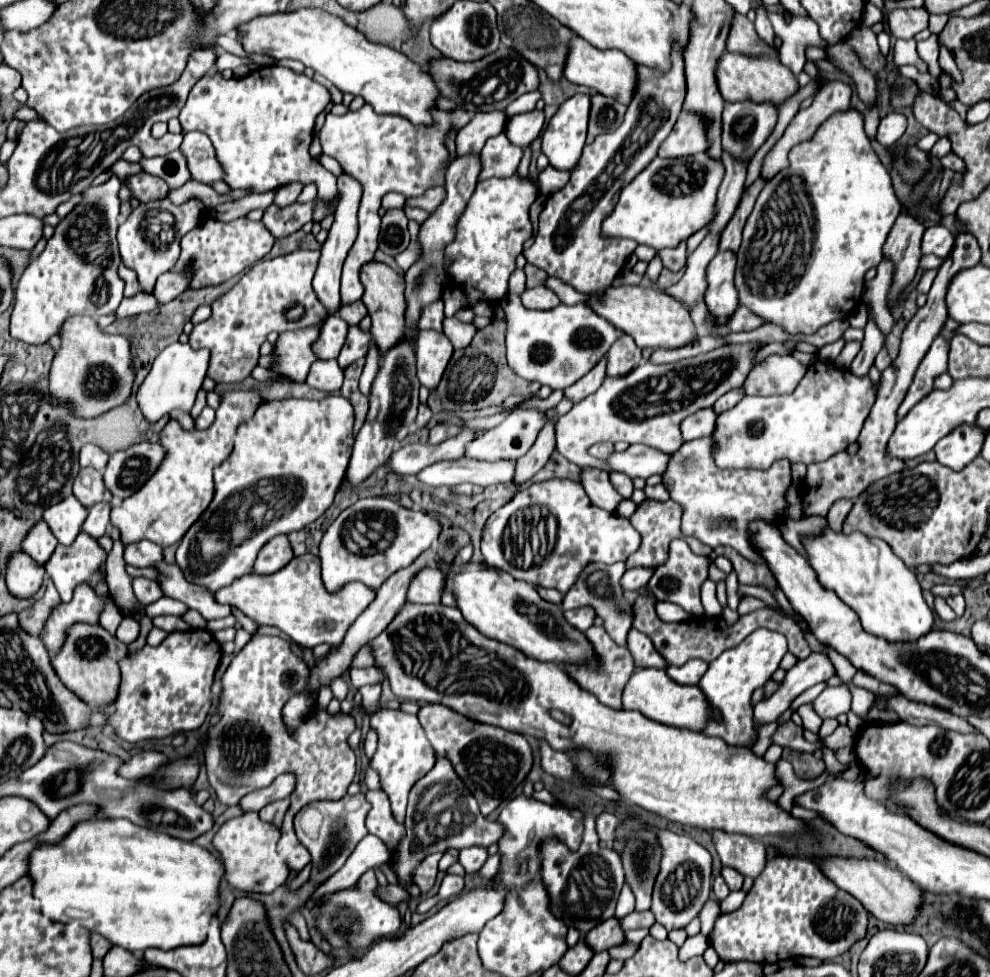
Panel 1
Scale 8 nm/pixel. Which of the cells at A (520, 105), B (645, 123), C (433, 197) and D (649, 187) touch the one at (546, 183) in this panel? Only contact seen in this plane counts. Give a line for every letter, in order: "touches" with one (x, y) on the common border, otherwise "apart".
A: apart
B: touches (562, 186)
C: apart
D: apart

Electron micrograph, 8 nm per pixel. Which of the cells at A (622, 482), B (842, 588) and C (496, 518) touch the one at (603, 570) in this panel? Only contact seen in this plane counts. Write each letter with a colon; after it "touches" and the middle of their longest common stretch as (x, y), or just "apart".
A: apart
B: apart
C: touches (588, 564)

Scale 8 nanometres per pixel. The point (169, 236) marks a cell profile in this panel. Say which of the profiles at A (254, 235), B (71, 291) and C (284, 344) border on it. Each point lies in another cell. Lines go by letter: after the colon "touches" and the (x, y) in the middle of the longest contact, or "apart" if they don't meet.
A: touches (181, 239)
B: touches (118, 244)
C: apart

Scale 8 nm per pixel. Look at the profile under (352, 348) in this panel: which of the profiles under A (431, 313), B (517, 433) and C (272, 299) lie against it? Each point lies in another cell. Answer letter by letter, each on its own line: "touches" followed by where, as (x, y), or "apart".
A: apart
B: apart
C: apart

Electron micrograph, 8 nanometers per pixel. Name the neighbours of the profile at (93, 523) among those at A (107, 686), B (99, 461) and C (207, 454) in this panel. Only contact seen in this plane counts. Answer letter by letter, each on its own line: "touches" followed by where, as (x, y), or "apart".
A: apart
B: apart
C: touches (109, 515)

